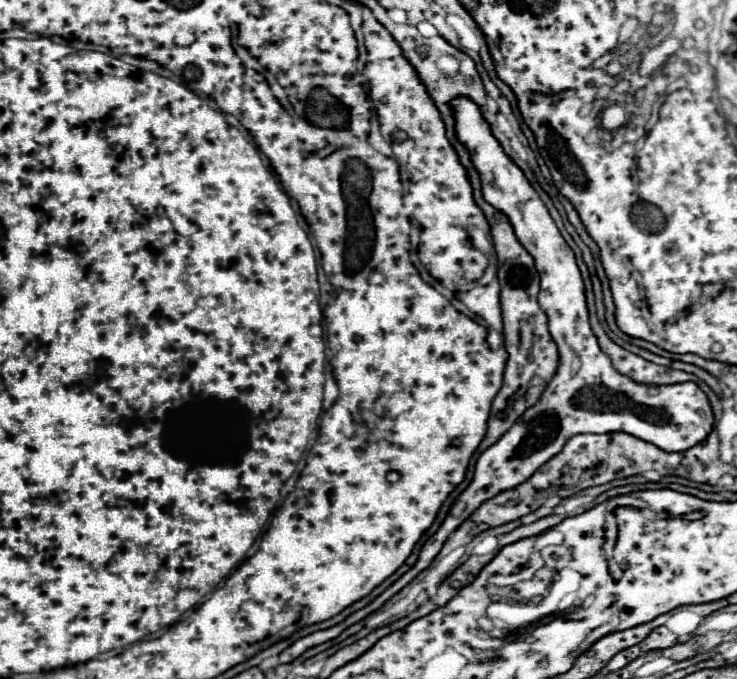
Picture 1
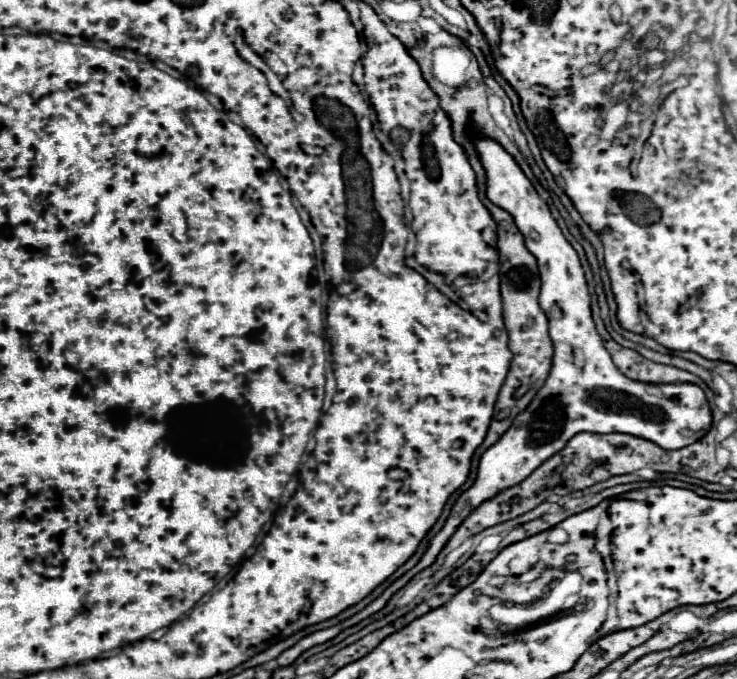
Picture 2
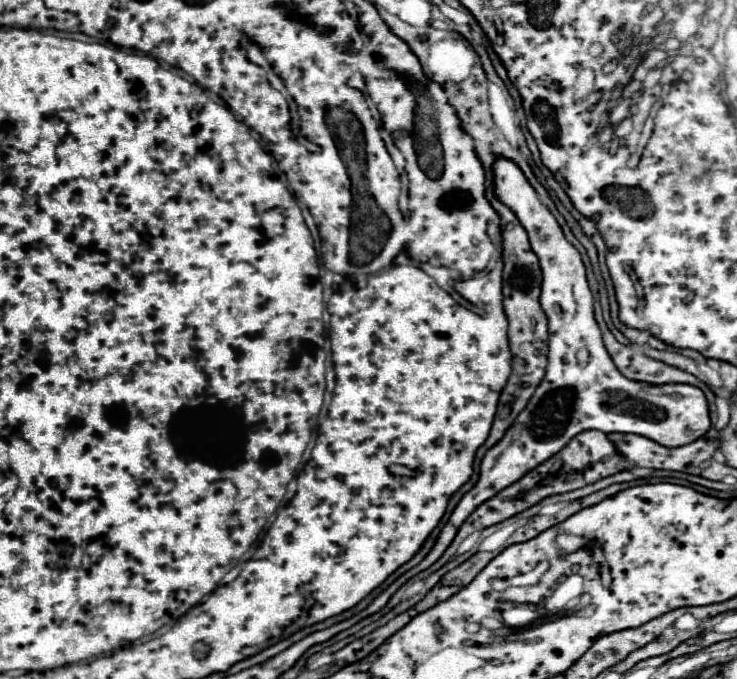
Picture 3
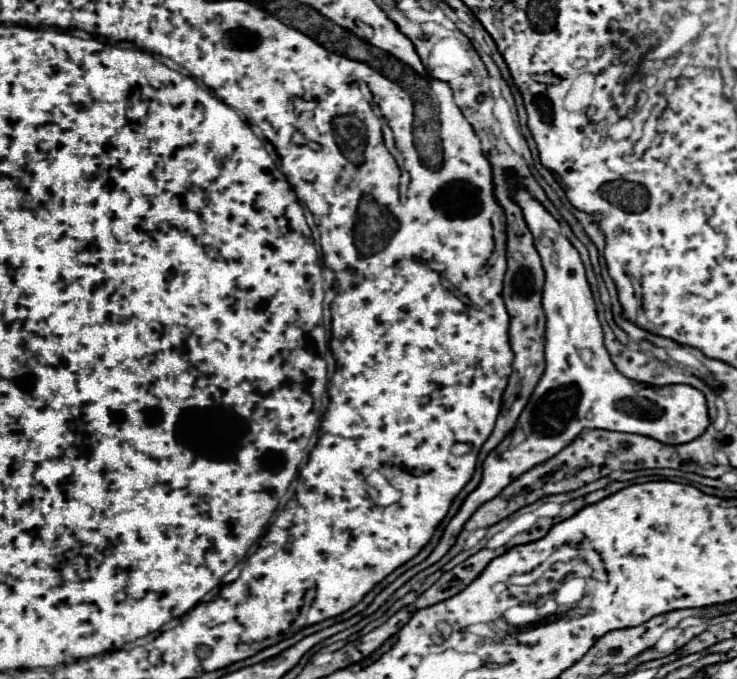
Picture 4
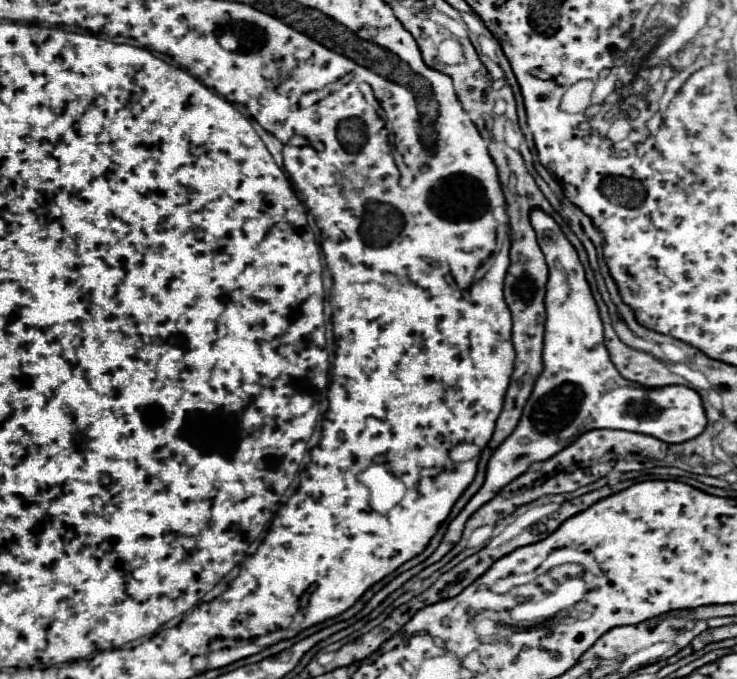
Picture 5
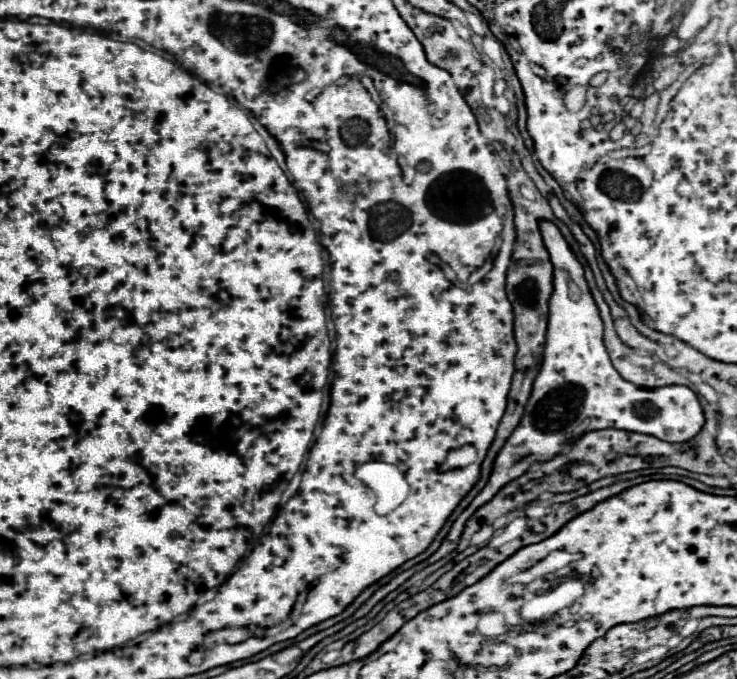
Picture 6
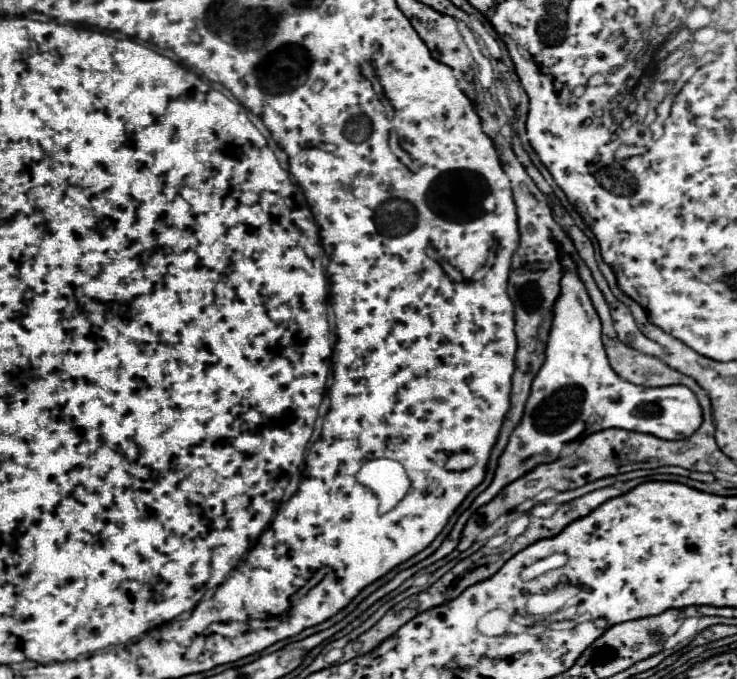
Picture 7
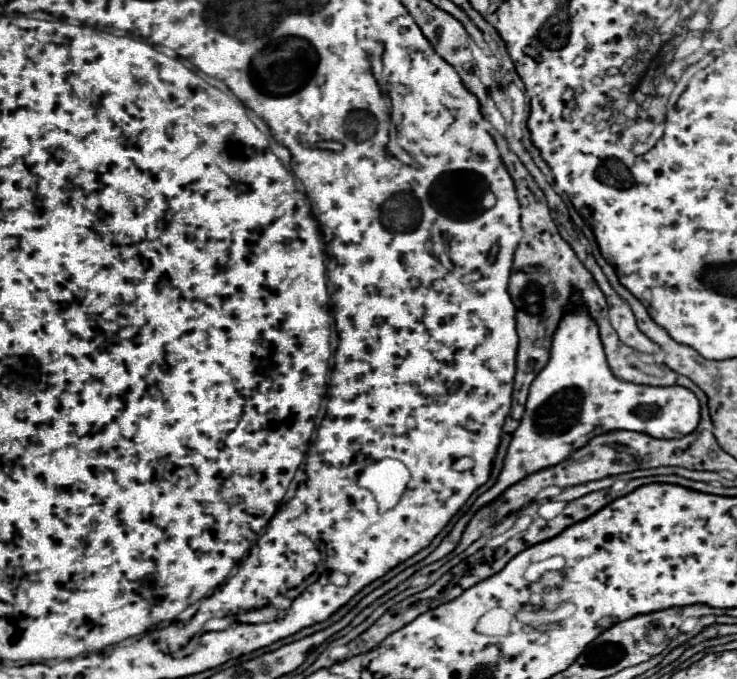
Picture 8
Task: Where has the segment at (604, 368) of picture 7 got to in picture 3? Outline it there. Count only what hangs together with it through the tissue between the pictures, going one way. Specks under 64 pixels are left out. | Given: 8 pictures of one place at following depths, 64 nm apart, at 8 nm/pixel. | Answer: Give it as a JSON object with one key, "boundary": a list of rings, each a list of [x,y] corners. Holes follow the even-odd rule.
{"boundary":[[[498,158],[494,164],[496,176],[496,196],[516,212],[520,224],[524,224],[532,250],[536,252],[542,268],[542,296],[540,304],[548,316],[548,366],[546,376],[538,384],[526,408],[518,414],[514,426],[504,434],[504,438],[492,446],[482,464],[478,484],[464,494],[456,510],[452,512],[448,524],[442,528],[430,554],[414,566],[410,572],[394,580],[376,600],[358,616],[350,620],[350,626],[380,608],[386,606],[390,596],[412,576],[430,568],[444,550],[452,544],[462,522],[486,500],[496,496],[506,486],[520,480],[532,468],[542,464],[560,452],[576,434],[584,430],[602,430],[602,432],[632,432],[646,436],[662,446],[676,448],[690,444],[704,436],[710,430],[710,416],[706,396],[700,388],[690,384],[664,384],[652,386],[644,382],[628,380],[618,372],[610,354],[602,344],[602,332],[594,320],[594,300],[586,280],[586,268],[582,264],[580,252],[564,238],[560,224],[552,212],[538,200],[538,194],[528,184],[522,170],[506,160]]]}

